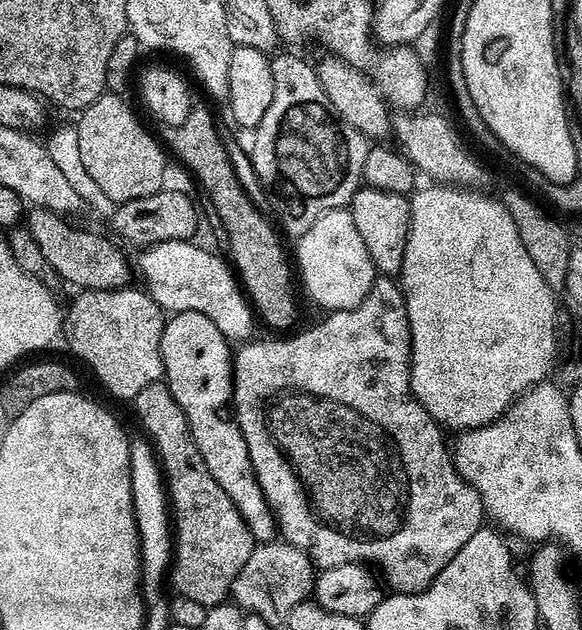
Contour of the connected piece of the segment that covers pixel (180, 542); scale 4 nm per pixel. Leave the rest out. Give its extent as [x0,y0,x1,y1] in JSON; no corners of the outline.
[134,382,254,608]

